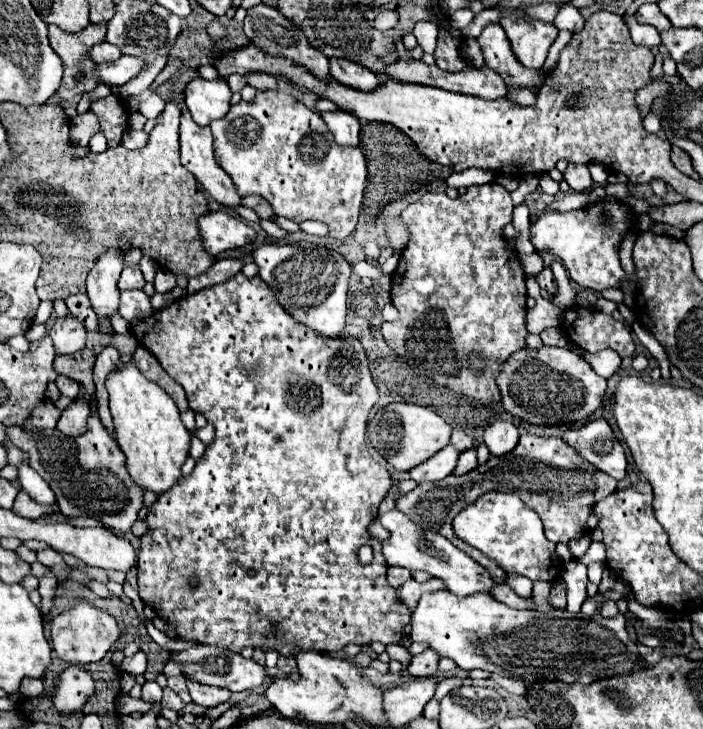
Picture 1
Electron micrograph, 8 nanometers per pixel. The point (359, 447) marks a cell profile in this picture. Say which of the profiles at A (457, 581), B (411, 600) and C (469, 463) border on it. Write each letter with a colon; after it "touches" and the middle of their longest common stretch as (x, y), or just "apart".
A: touches (383, 555)
B: touches (400, 602)
C: apart

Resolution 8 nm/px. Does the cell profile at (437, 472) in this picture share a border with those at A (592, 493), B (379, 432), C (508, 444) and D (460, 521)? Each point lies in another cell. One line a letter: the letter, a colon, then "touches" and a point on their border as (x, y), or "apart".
A: touches (435, 480)
B: touches (429, 457)
C: apart
D: apart

